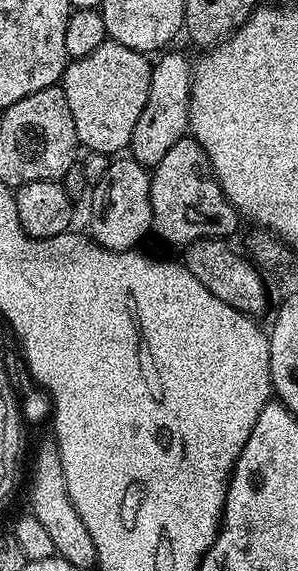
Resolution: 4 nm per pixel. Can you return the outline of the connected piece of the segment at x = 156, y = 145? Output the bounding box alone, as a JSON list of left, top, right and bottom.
[128,52,193,166]

